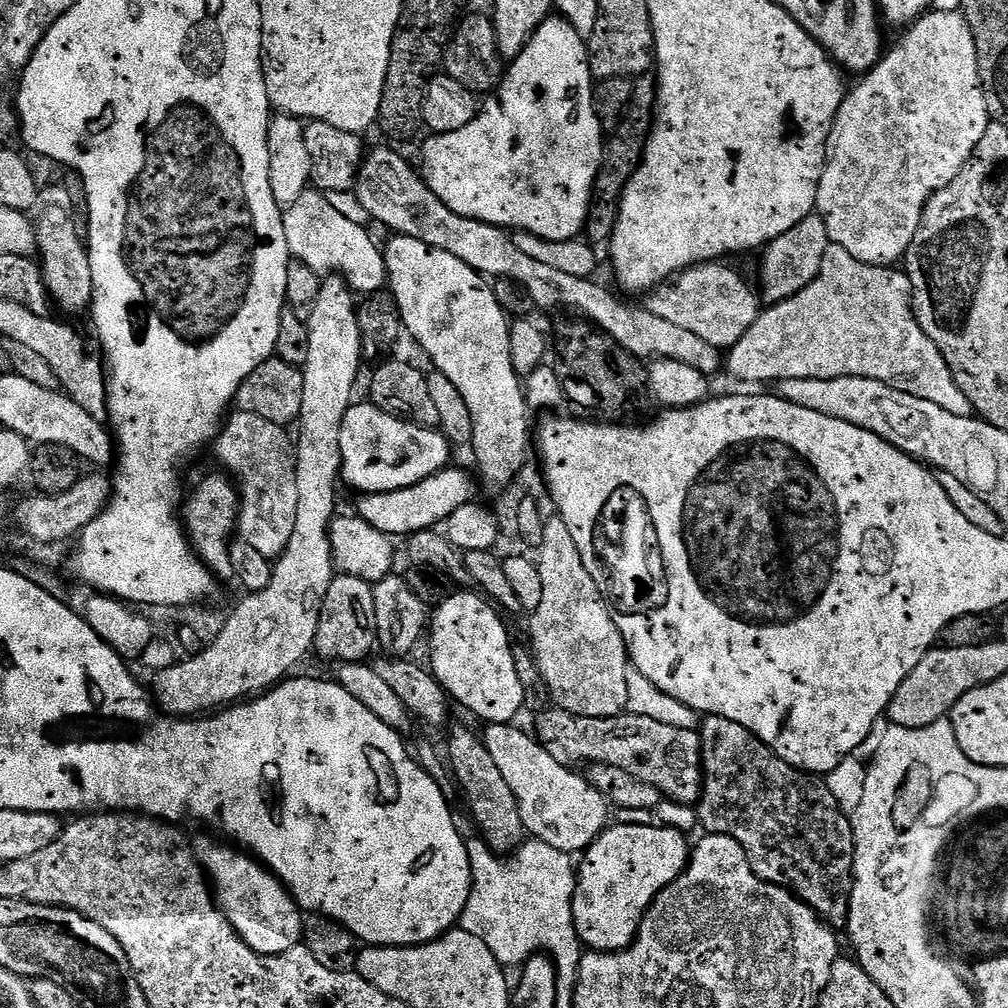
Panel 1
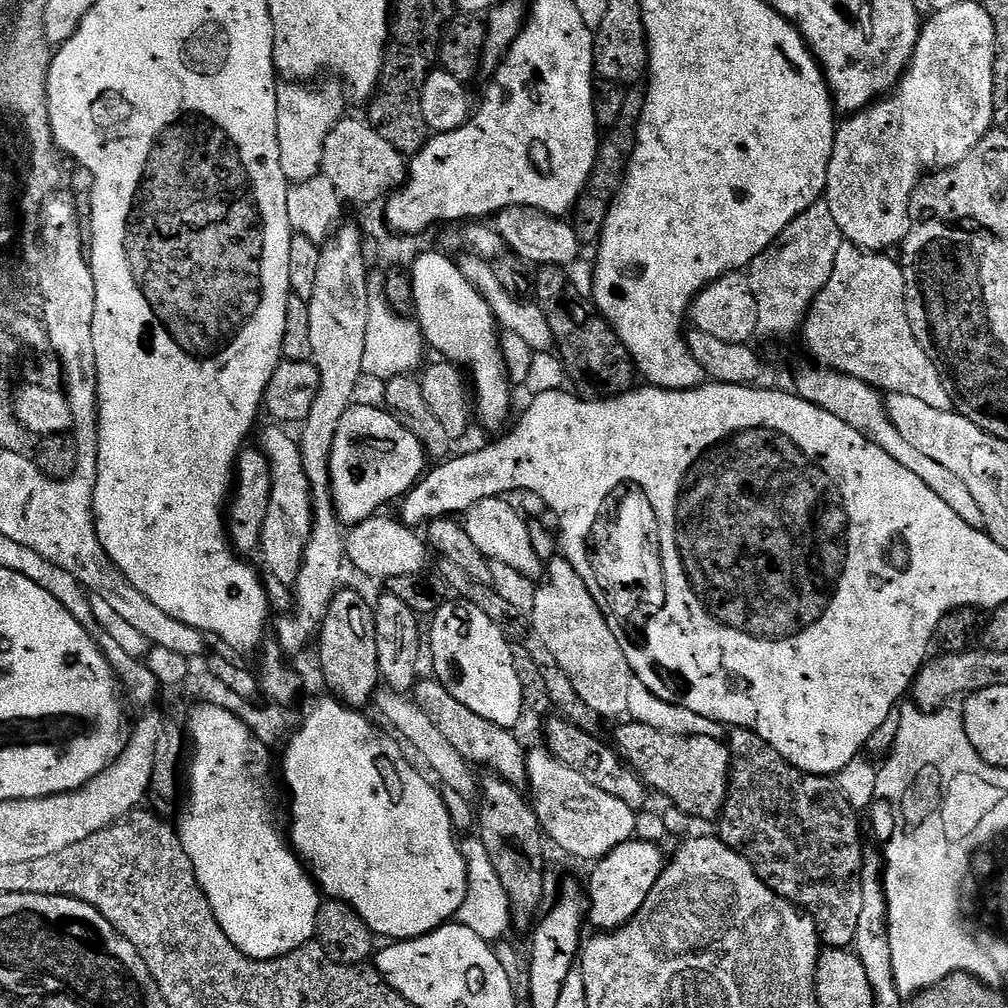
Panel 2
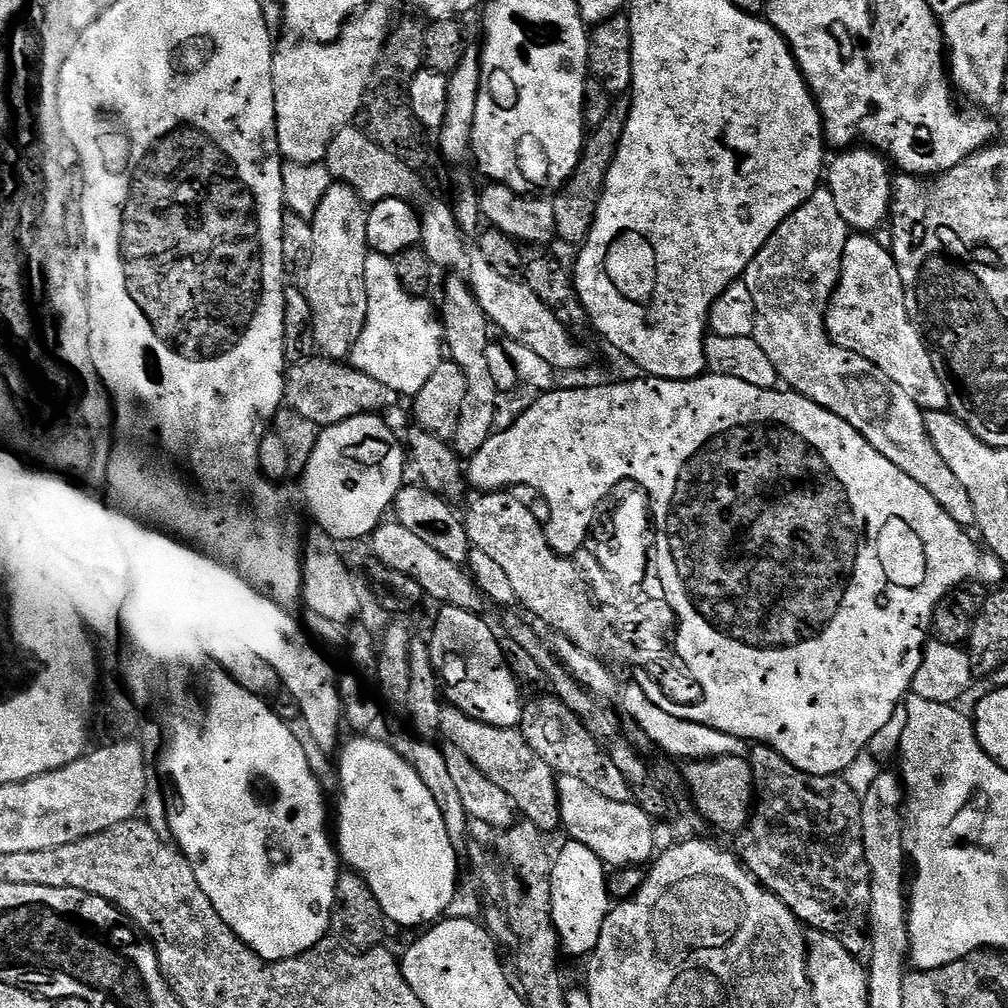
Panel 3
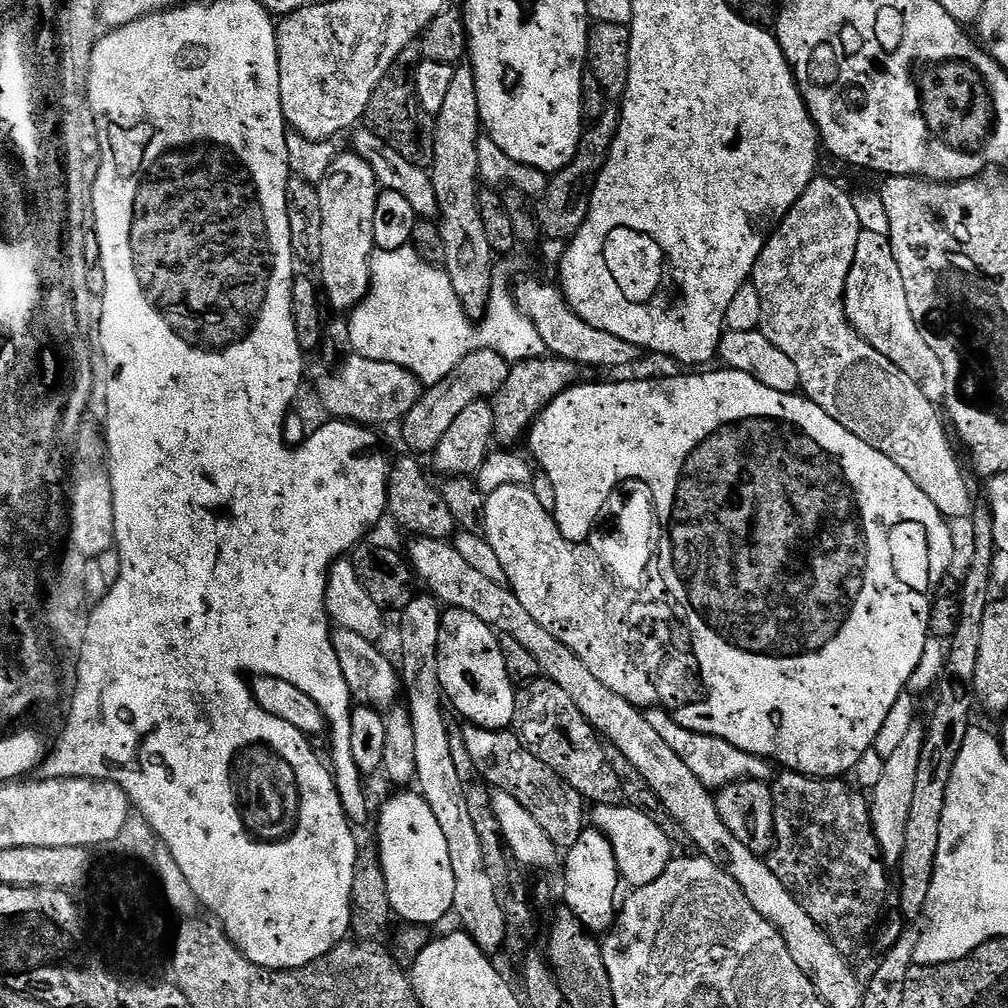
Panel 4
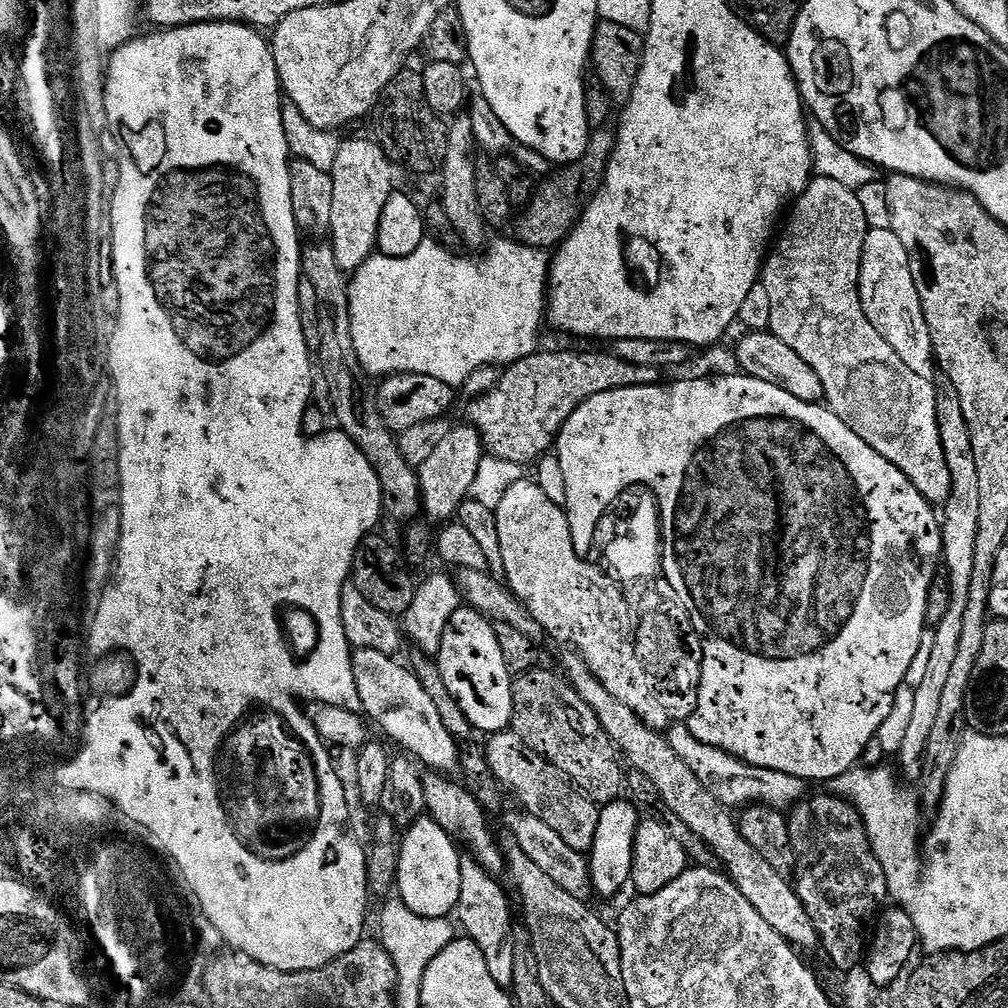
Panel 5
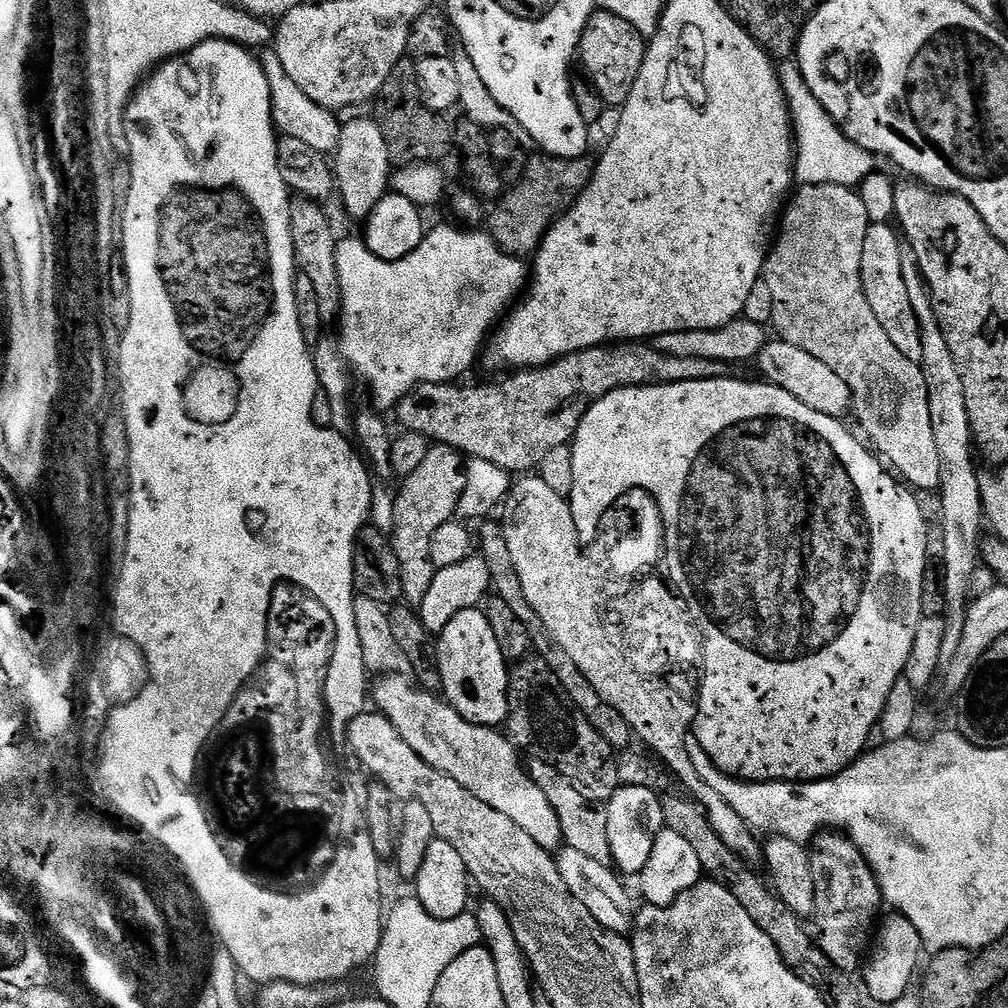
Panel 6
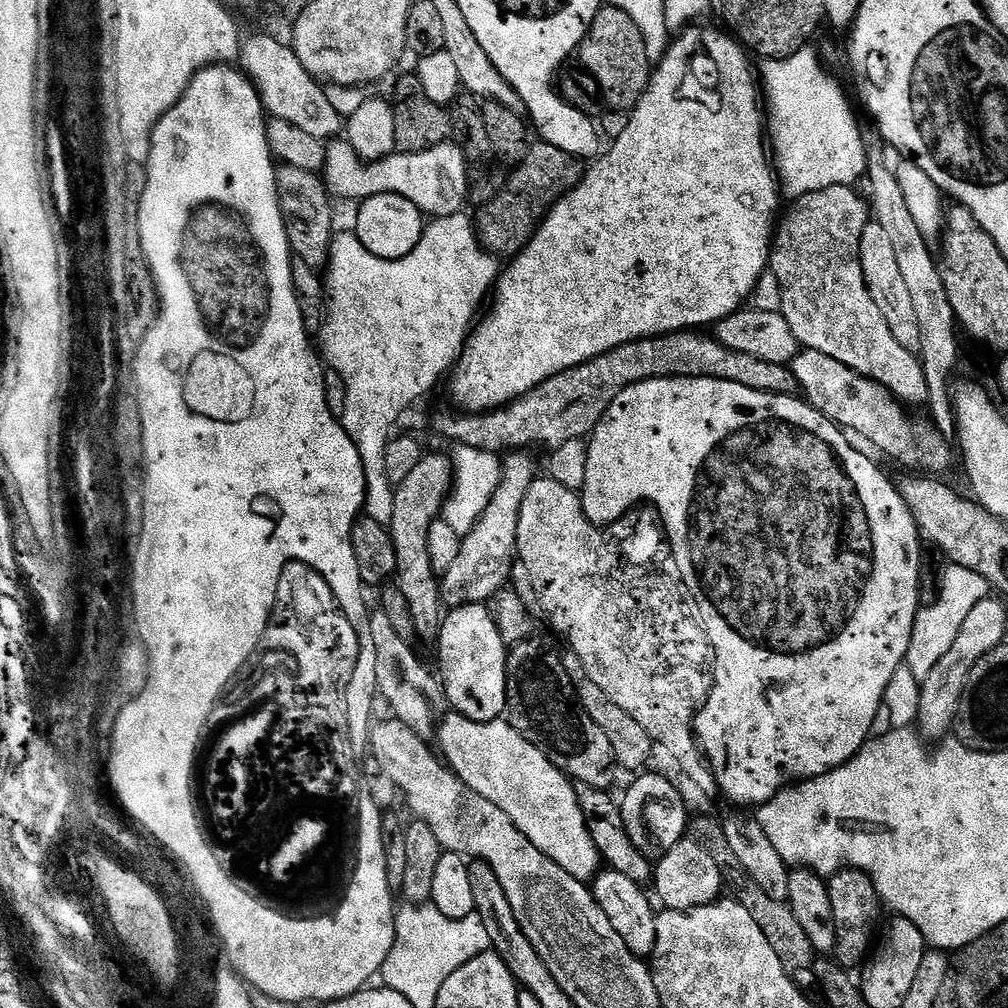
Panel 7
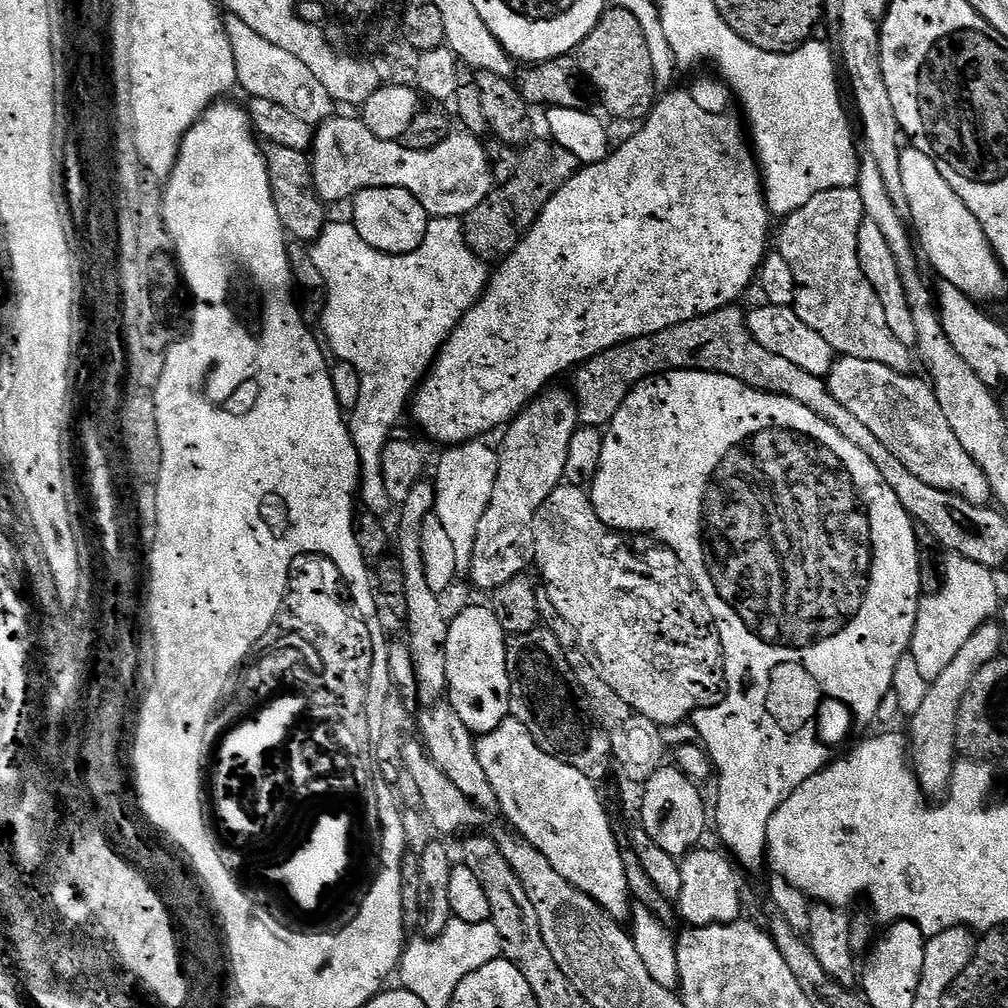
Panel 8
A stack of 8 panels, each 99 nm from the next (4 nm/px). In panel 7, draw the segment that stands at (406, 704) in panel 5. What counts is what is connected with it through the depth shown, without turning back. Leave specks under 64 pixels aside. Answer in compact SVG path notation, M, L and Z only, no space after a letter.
M459 714L451 715L445 720L443 717L442 723L435 729L434 740L440 743L439 751L442 756L444 751L443 759L456 777L470 786L470 790L482 794L482 798L490 798L490 802L494 802L494 806L498 806L498 810L502 810L502 814L506 814L506 818L510 818L510 822L514 822L514 826L518 826L518 830L522 830L522 834L526 834L526 838L530 838L530 842L534 842L534 846L538 846L546 858L562 866L566 874L576 880L591 881L601 871L602 859L592 841L588 817L580 804L573 781L557 770L550 758L538 750L538 746L526 742L526 738L522 738L522 734L518 734L518 730L514 730L507 719L491 720L483 724Z

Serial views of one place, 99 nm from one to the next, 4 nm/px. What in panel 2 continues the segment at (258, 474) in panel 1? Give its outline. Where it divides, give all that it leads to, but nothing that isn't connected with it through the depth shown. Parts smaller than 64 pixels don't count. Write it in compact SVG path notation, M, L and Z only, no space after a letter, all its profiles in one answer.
M272 426L260 436L258 448L264 453L268 464L272 467L272 497L268 503L268 511L263 513L262 527L260 530L260 546L258 556L264 559L264 564L271 575L277 576L279 580L287 581L289 577L300 571L300 564L304 560L304 548L308 539L312 536L312 487L308 484L306 472L302 466L302 454L300 445L295 439L292 440L283 432L280 426Z

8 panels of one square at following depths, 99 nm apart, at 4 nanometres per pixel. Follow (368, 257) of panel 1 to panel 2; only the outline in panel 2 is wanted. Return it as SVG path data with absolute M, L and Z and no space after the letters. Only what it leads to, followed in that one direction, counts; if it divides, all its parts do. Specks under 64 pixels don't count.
M323 174L306 183L295 184L287 192L287 217L296 235L290 242L290 286L291 295L308 301L314 294L314 285L318 279L318 262L321 245L339 225L344 202L334 190L333 184Z

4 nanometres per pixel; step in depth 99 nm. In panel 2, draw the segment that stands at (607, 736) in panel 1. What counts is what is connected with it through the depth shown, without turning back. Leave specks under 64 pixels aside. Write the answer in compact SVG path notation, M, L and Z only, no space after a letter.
M627 722L616 732L615 751L625 765L644 781L653 793L661 792L668 799L671 807L682 810L690 818L696 816L700 820L715 821L724 809L728 797L728 775L732 769L732 760L729 758L728 745L723 739L715 740L705 736L678 736L654 730L643 722Z

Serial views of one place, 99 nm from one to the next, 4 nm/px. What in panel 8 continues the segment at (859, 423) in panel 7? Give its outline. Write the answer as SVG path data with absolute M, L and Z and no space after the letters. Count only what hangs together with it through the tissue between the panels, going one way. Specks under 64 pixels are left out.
M840 356L828 371L826 383L834 402L850 410L850 414L854 414L854 418L858 418L858 422L862 422L862 426L866 426L866 430L870 430L870 434L874 434L874 438L878 438L878 442L882 442L882 446L886 446L886 450L890 450L890 454L894 454L894 458L898 458L898 462L902 462L902 466L914 474L914 478L922 478L922 482L938 490L946 490L971 504L987 505L993 499L993 494L986 474L973 462L970 454L962 450L962 442L958 442L954 430L950 430L950 422L946 422L946 414L942 414L942 406L938 406L938 398L931 383L912 375L908 372L895 372L878 362Z

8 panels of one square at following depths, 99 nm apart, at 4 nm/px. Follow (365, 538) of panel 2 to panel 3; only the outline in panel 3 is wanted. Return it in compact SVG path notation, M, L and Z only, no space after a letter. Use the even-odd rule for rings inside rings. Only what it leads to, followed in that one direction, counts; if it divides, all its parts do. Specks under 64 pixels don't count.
M395 522L381 523L380 527L370 537L372 552L379 563L390 566L394 570L402 570L402 574L410 574L418 586L422 586L425 597L429 601L437 600L437 605L450 608L470 610L477 614L483 613L486 597L480 591L476 581L461 565L450 562L450 558L442 558L438 550L434 550L418 534L406 530L406 526ZM389 523L389 524L388 524Z

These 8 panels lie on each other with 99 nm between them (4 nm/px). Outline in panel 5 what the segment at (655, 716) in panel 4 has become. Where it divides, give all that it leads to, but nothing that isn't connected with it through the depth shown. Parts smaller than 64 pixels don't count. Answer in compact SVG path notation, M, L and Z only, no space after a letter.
M685 723L673 724L666 732L672 744L680 749L682 759L688 761L691 772L698 774L698 782L718 798L729 810L740 810L749 804L765 804L771 808L787 809L801 799L798 781L790 774L782 774L778 770L766 770L762 766L750 766L714 746L706 746L706 742L698 742L688 734Z

